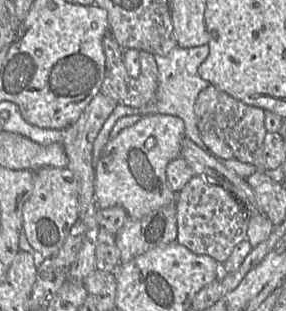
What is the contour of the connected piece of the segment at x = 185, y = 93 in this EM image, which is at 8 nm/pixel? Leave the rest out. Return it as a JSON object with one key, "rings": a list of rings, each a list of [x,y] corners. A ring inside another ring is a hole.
{"rings":[[[203,45],[193,48],[175,47],[169,54],[165,56],[154,55],[158,69],[158,85],[156,91],[156,101],[152,105],[142,108],[134,108],[125,105],[117,105],[109,117],[104,122],[96,139],[93,143],[93,160],[96,164],[100,153],[109,140],[109,133],[113,125],[123,116],[126,115],[140,115],[145,116],[148,114],[164,114],[180,118],[184,123],[185,137],[189,138],[196,145],[204,149],[204,143],[200,136],[196,116],[194,113],[194,103],[201,90],[210,86],[210,84],[203,80],[198,75],[198,68],[201,63],[207,58],[209,54],[209,46]]]}

